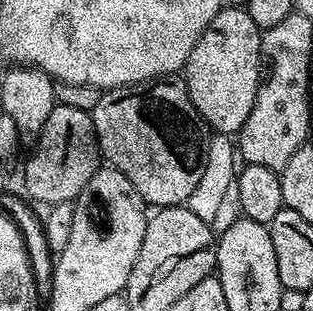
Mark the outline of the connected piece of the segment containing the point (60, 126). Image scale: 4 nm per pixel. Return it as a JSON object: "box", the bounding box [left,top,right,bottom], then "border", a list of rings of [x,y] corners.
{"box":[22,105,102,205],"border":[[[58,105],[53,109],[36,136],[34,146],[32,156],[22,163],[24,187],[29,200],[37,199],[43,205],[75,201],[102,163],[91,114],[82,109],[70,109],[70,105]]]}

